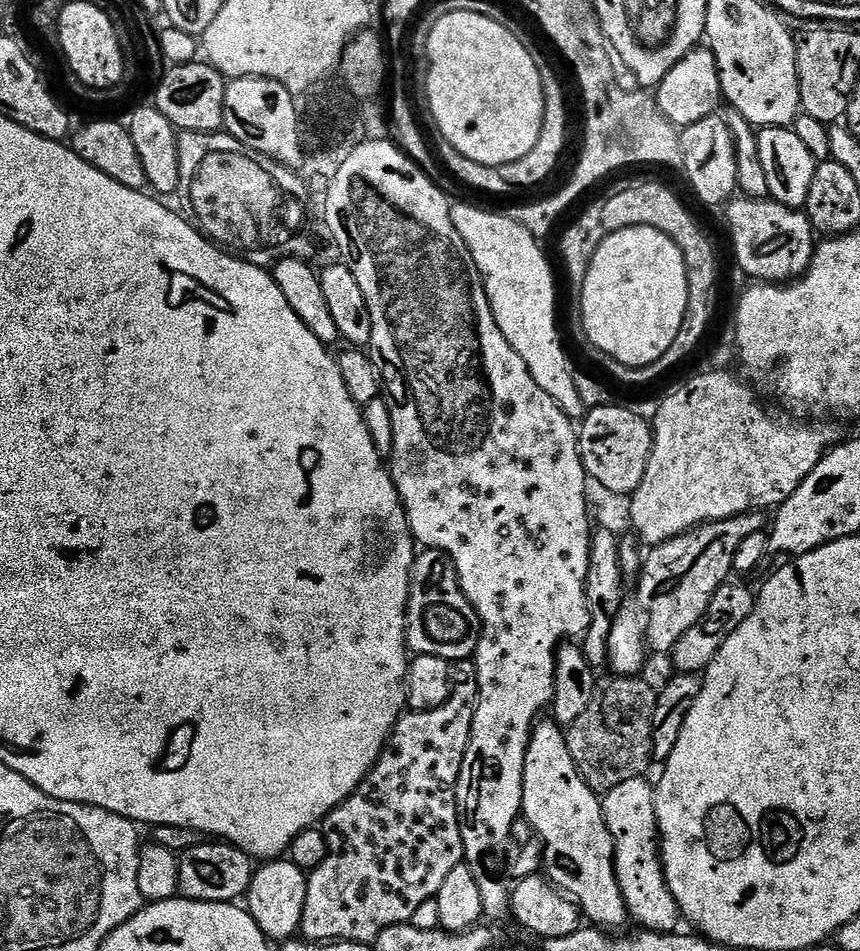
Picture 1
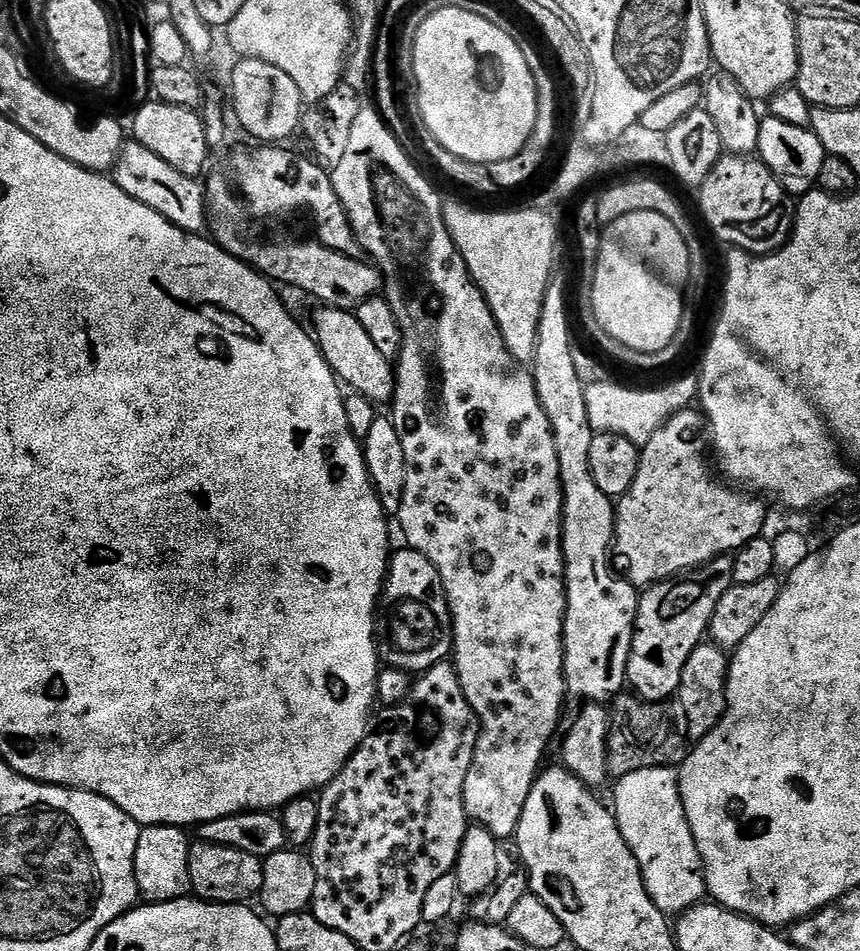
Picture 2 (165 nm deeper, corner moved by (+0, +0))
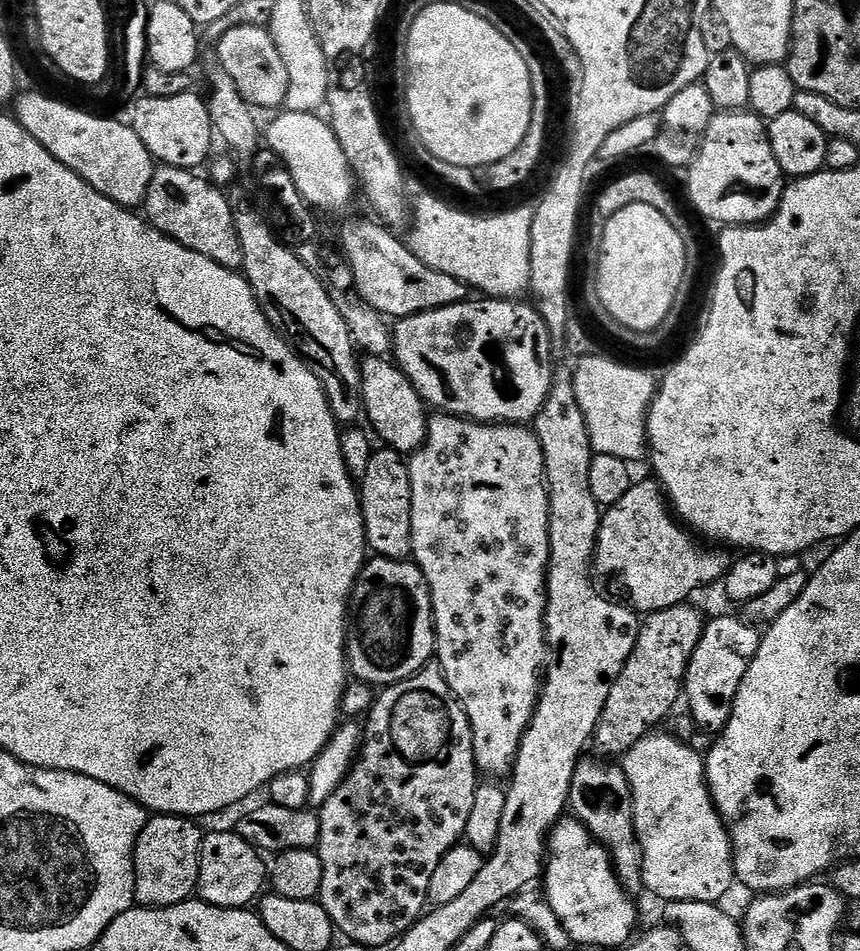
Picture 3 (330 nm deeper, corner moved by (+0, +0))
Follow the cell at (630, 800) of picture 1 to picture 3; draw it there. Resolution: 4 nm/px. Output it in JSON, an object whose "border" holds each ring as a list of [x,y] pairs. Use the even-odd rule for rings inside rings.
{"border":[[[656,735],[642,737],[622,757],[622,767],[632,791],[636,836],[644,855],[644,888],[661,896],[664,902],[681,900],[715,904],[723,901],[723,896],[734,885],[732,839],[728,837],[728,827],[723,816],[716,811],[708,789],[708,777],[704,775],[705,757],[672,736]]]}

